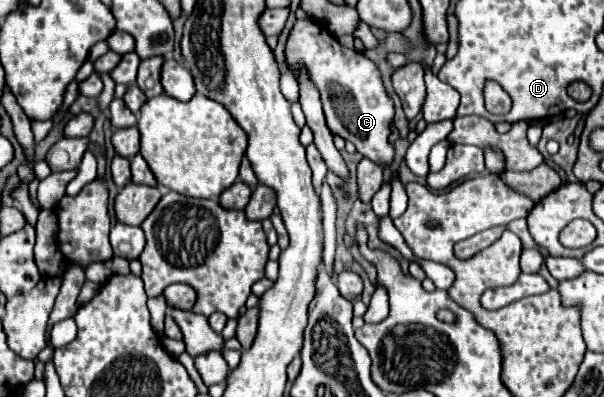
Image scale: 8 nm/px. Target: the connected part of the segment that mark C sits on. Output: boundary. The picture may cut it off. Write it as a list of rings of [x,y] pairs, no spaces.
[[[306,17],[296,19],[292,31],[288,33],[284,59],[290,71],[292,65],[304,65],[308,79],[320,93],[328,129],[334,135],[340,135],[344,141],[354,143],[358,153],[380,167],[394,163],[394,145],[388,143],[390,125],[394,121],[394,101],[384,89],[378,67],[366,55],[356,53],[354,49],[346,49],[338,43],[336,37],[332,37],[332,33],[328,33],[328,29],[324,29],[324,23]]]

